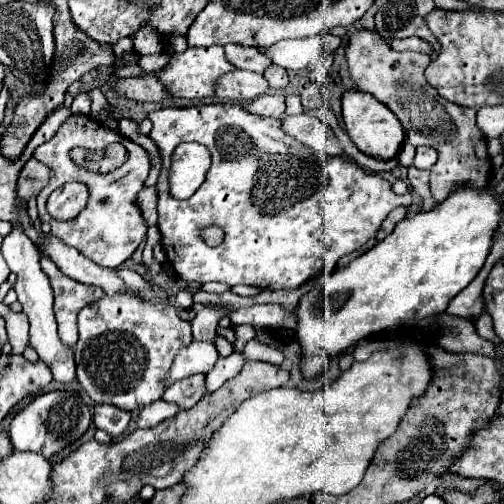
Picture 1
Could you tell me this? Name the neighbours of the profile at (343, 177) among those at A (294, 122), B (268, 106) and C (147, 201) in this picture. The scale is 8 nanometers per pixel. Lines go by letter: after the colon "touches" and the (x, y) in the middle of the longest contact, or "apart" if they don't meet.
A: touches (305, 144)
B: touches (259, 114)
C: touches (156, 204)

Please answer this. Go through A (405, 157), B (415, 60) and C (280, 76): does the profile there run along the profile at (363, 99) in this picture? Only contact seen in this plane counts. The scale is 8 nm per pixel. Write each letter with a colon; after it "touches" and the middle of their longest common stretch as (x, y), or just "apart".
A: touches (399, 149)
B: touches (387, 108)
C: apart

